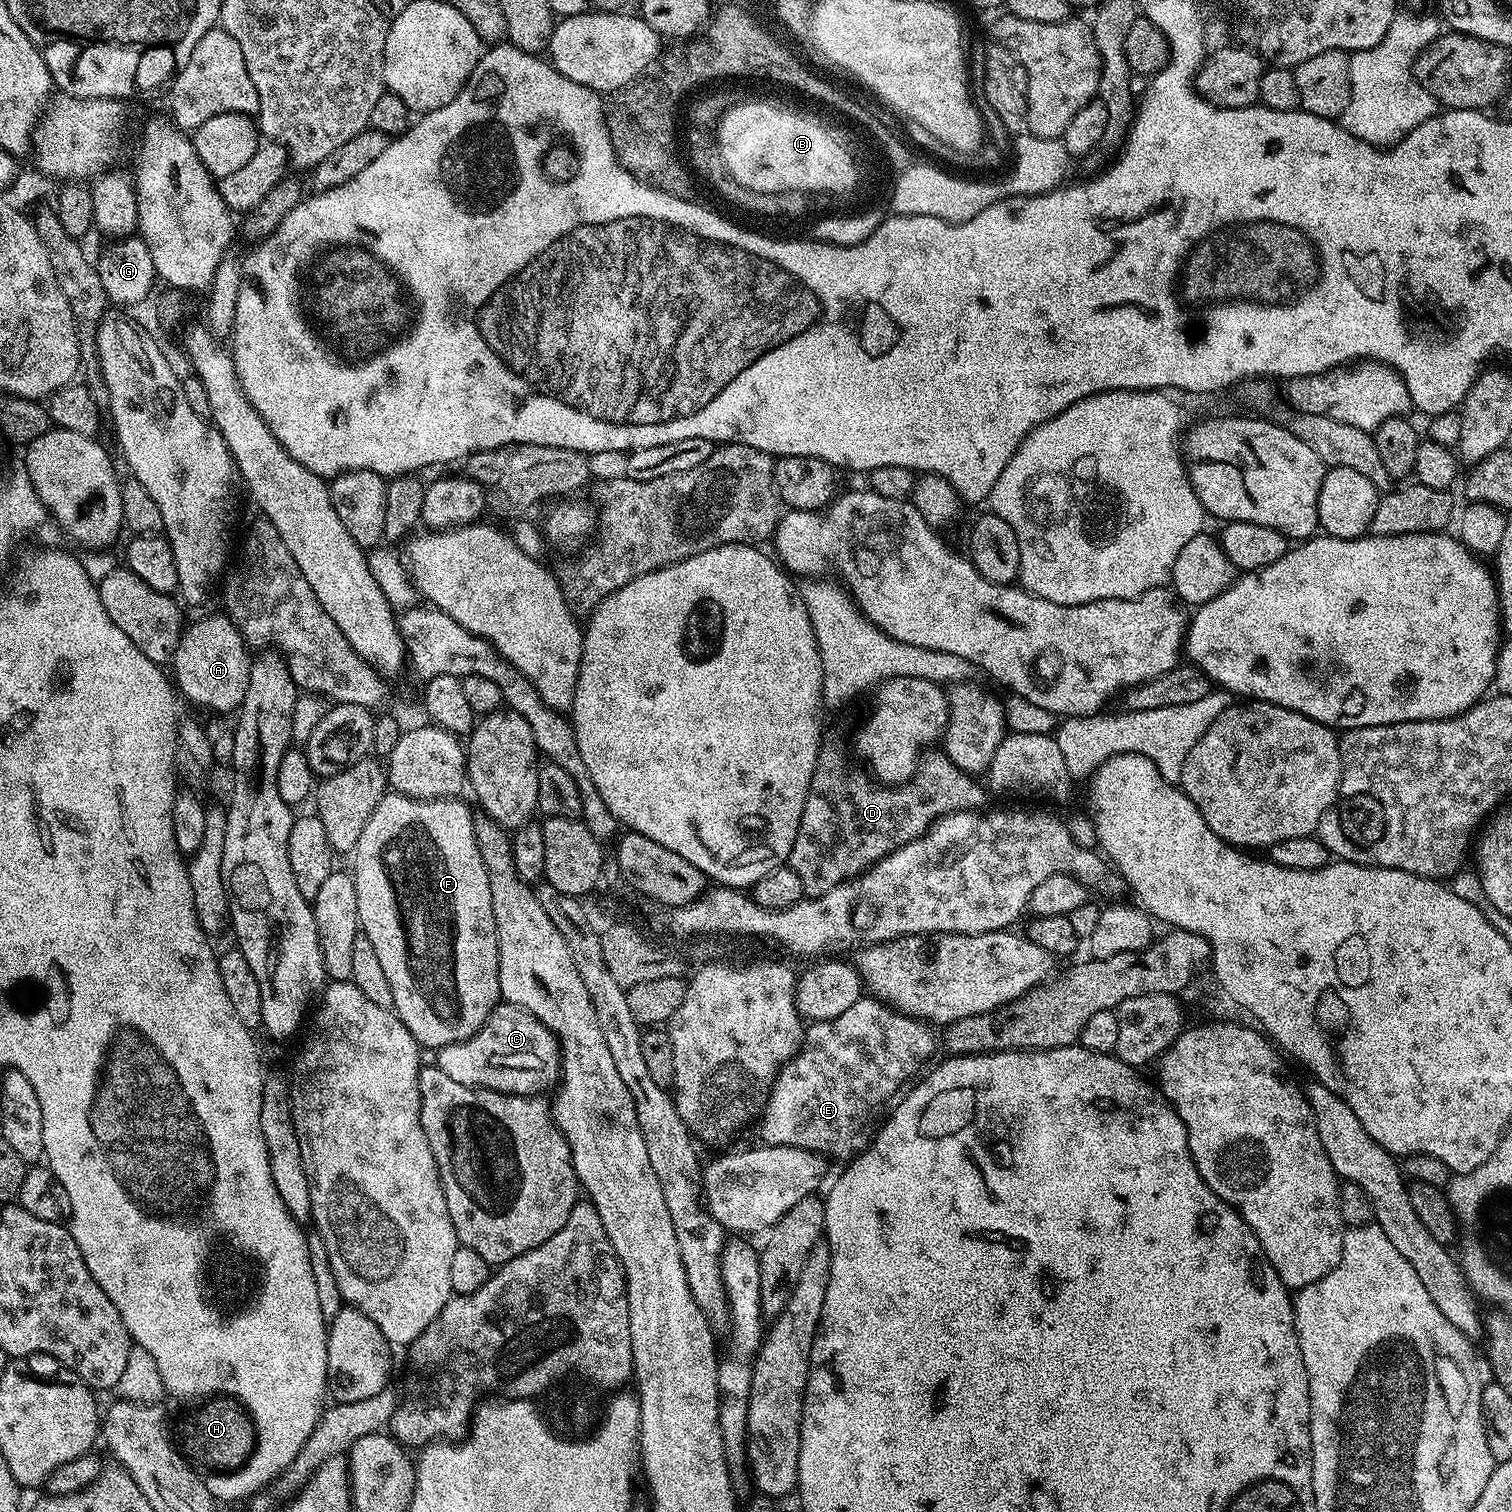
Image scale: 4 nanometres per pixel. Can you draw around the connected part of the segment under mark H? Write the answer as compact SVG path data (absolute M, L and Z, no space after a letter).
M210 1398L207 1399L200 1408L196 1409L182 1424L180 1428L180 1440L178 1436L178 1444L181 1449L181 1452L183 1452L185 1459L190 1461L191 1463L194 1463L197 1467L203 1468L202 1466L206 1468L212 1468L208 1469L214 1472L229 1472L229 1471L236 1471L237 1469L243 1467L243 1464L245 1461L249 1459L249 1457L252 1454L253 1449L255 1448L255 1442L256 1442L256 1429L253 1426L252 1417L249 1416L248 1412L245 1411L243 1408L243 1405L240 1404L239 1401L231 1399L231 1398Z

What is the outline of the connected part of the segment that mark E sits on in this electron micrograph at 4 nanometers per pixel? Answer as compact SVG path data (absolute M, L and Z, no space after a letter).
M875 998L854 1002L854 1006L838 1014L838 1018L809 1023L804 1029L800 1049L780 1067L772 1083L766 1107L759 1117L760 1140L774 1147L798 1147L825 1158L833 1156L839 1162L859 1156L878 1131L884 1103L909 1083L908 1076L914 1075L916 1067L930 1059L932 1051L938 1048L937 1033L935 1036L931 1031L935 1032L925 1021L898 1012Z

